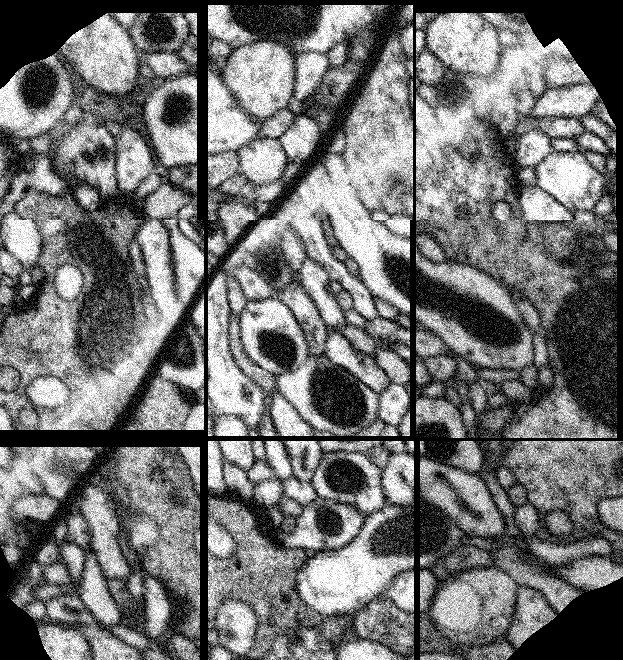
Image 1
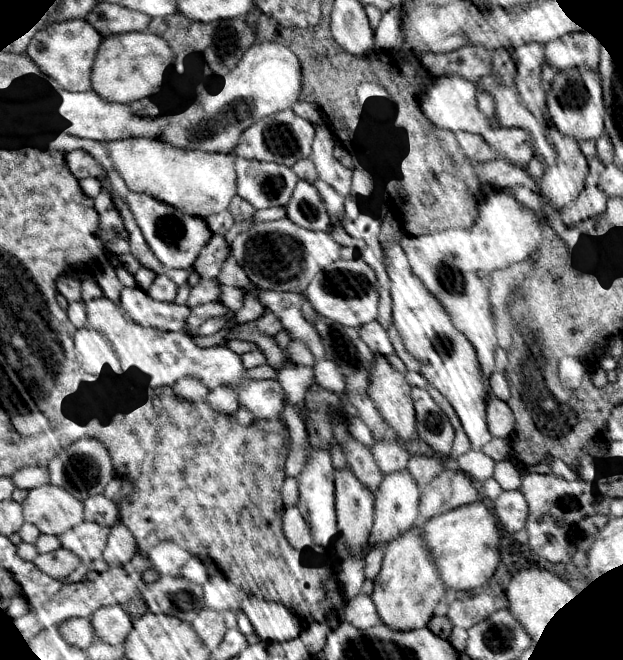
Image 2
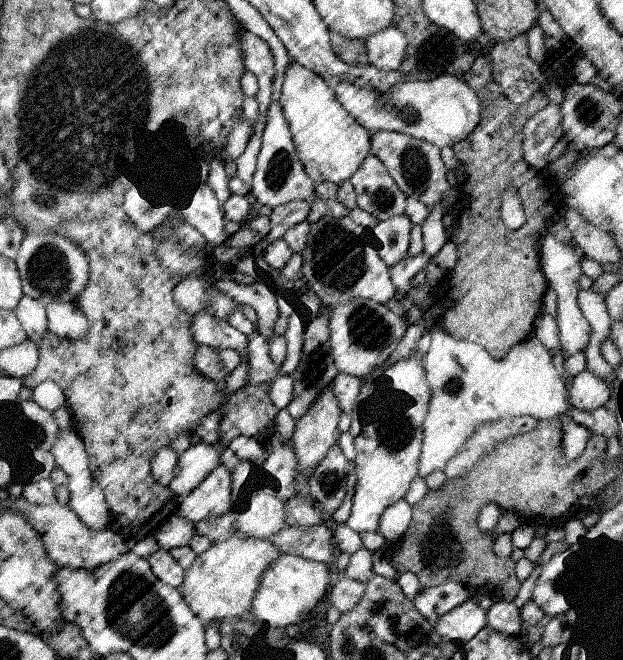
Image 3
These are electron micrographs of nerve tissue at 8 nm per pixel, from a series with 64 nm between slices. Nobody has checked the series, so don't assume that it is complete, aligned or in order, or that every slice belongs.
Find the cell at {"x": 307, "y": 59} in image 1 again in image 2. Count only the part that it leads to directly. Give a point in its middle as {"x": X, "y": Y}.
{"x": 362, "y": 613}

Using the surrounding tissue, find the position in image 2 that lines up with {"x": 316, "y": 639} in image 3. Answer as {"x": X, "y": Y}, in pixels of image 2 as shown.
{"x": 525, "y": 560}

